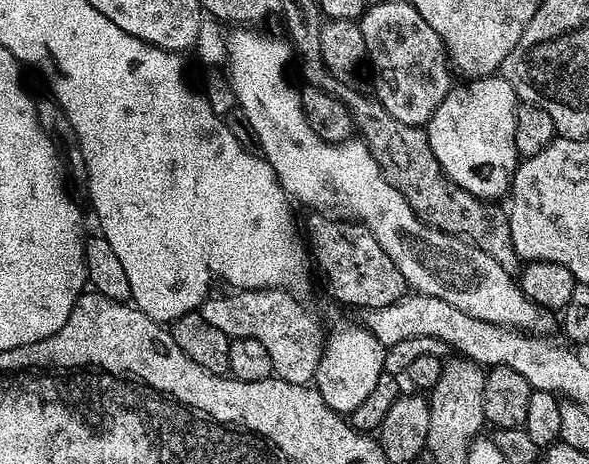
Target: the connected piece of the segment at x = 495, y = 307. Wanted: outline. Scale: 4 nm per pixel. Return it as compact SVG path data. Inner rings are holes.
M235 27L232 30L232 33L230 30L226 34L225 72L233 87L235 104L241 111L245 111L245 119L249 119L259 140L258 152L267 158L267 162L273 167L275 178L279 180L288 197L298 204L300 201L303 205L309 205L310 210L322 211L324 214L348 221L357 221L366 227L373 239L381 243L389 259L397 263L397 271L405 275L408 286L416 294L445 299L445 303L453 303L457 311L465 311L465 315L473 315L475 319L485 319L487 323L509 325L513 329L522 329L532 335L550 334L552 314L539 305L534 305L521 291L518 280L507 273L505 267L501 267L501 263L493 259L493 255L485 255L485 251L481 251L471 242L442 233L440 229L434 229L424 223L415 214L413 207L409 207L405 195L401 195L399 189L394 189L384 179L377 159L373 159L367 144L361 139L326 141L321 139L321 135L317 135L317 131L313 131L313 127L309 127L299 98L300 90L294 89L287 82L287 60L292 60L293 50L282 36L279 38L271 33L258 33L260 30L255 27Z

